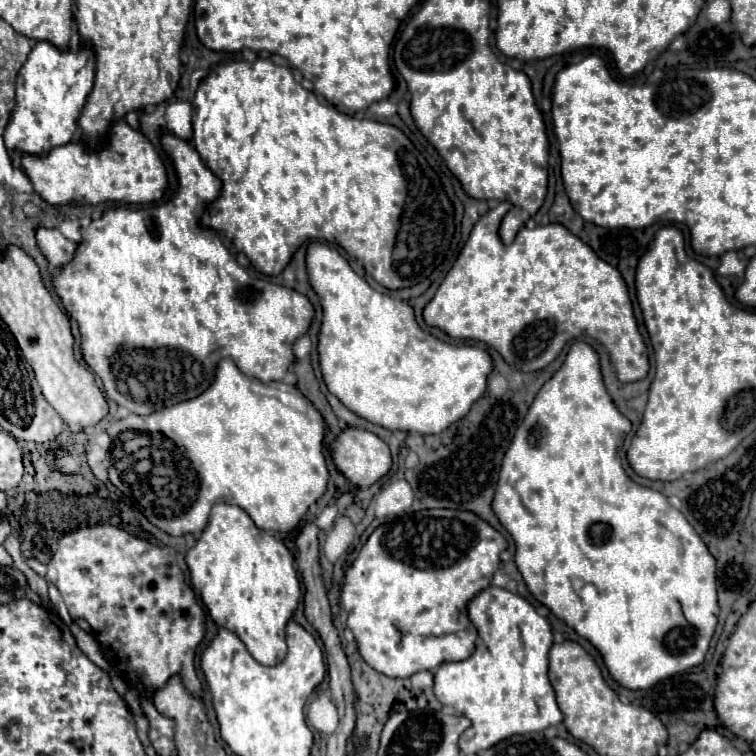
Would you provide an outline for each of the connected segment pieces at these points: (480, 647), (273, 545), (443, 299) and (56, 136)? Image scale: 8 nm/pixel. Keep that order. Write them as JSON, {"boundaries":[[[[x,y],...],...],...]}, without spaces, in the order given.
{"boundaries":[[[[488,586],[468,602],[468,618],[478,630],[476,650],[462,662],[446,662],[434,674],[434,696],[440,704],[462,712],[472,724],[458,740],[462,754],[478,754],[514,736],[540,732],[562,722],[554,690],[548,680],[548,650],[552,630],[522,596]]],[[[222,502],[212,508],[204,532],[186,554],[186,564],[192,586],[216,626],[234,632],[260,664],[274,666],[282,662],[286,656],[284,626],[302,594],[294,556],[284,542],[260,530],[240,506]]],[[[500,202],[474,224],[470,238],[458,254],[454,266],[438,286],[434,298],[426,304],[422,312],[424,322],[444,330],[452,338],[480,340],[488,344],[500,352],[506,364],[520,372],[542,370],[560,354],[568,340],[576,336],[590,336],[608,350],[620,382],[636,382],[646,378],[648,348],[638,332],[628,288],[620,272],[602,262],[592,248],[588,248],[580,238],[572,236],[562,224],[520,228],[516,240],[510,246],[504,246],[498,238],[498,226],[510,206],[510,202]]],[[[40,40],[32,46],[28,62],[16,78],[16,110],[4,132],[4,142],[14,162],[18,150],[28,154],[46,154],[48,150],[72,140],[76,122],[94,84],[94,72],[96,52],[86,42],[80,42],[76,50],[56,48],[48,40]]]]}

